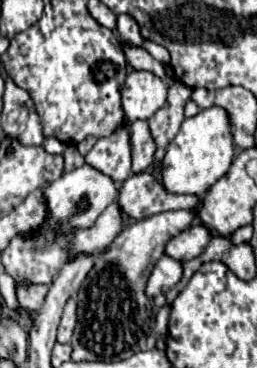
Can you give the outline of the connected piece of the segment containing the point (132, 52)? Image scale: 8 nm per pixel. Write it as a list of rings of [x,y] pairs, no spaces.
[[[124,45],[124,53],[126,53],[128,63],[136,71],[150,71],[150,73],[162,77],[162,79],[166,77],[164,65],[160,65],[158,61],[152,61],[152,57],[148,57],[148,51],[144,51],[142,47],[128,47],[128,45]]]

